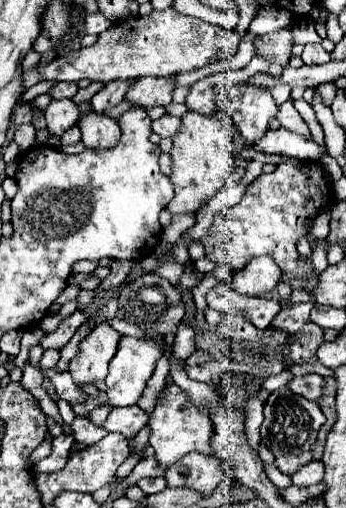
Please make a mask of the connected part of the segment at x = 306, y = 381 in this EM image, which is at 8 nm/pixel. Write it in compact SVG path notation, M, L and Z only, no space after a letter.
M307 374L307 376L301 376L301 378L291 378L287 388L307 400L317 400L319 394L321 394L321 388L323 388L323 376L319 374Z

